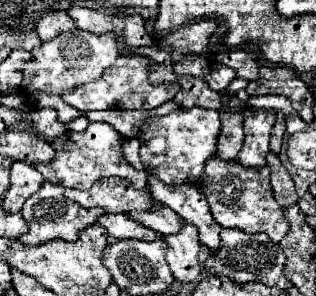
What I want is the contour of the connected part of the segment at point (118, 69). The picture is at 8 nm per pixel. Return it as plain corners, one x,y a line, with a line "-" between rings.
121,55
97,81
89,81
73,89
71,93
61,95
63,101
79,111
95,111
95,109
141,109
149,111
165,101
171,101
177,95
177,83
161,83
153,85
149,81
149,71
153,69
153,61
147,57
125,57

